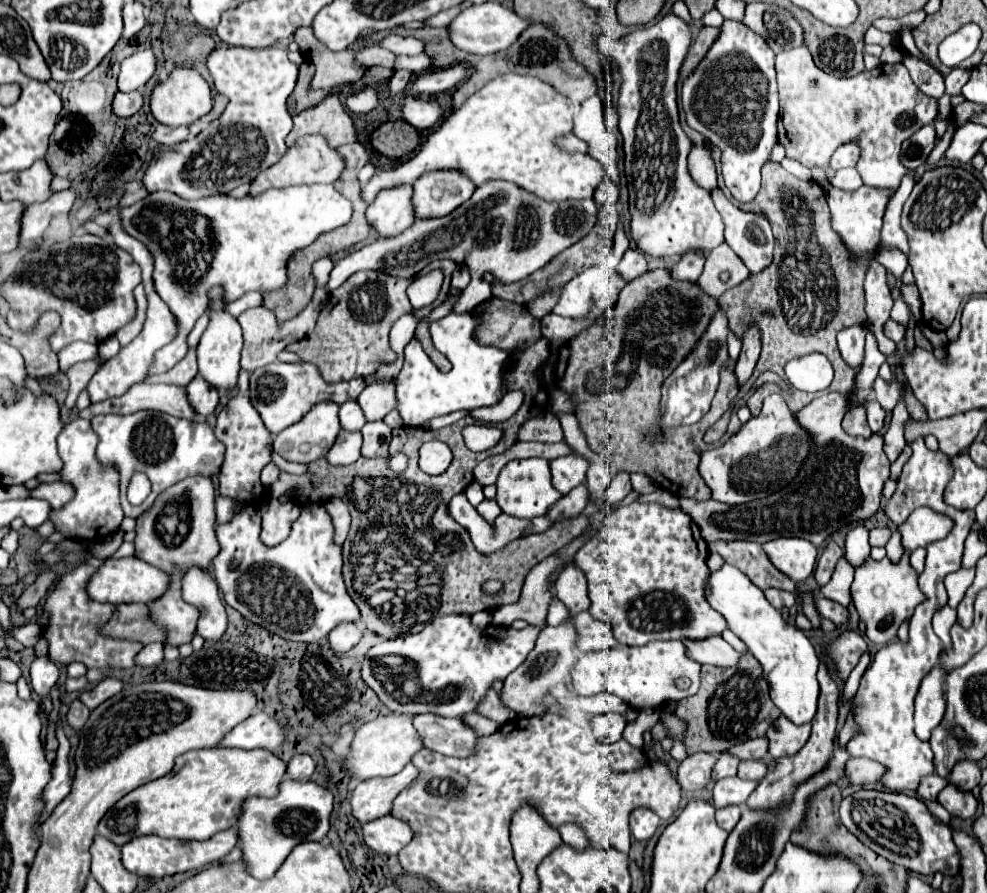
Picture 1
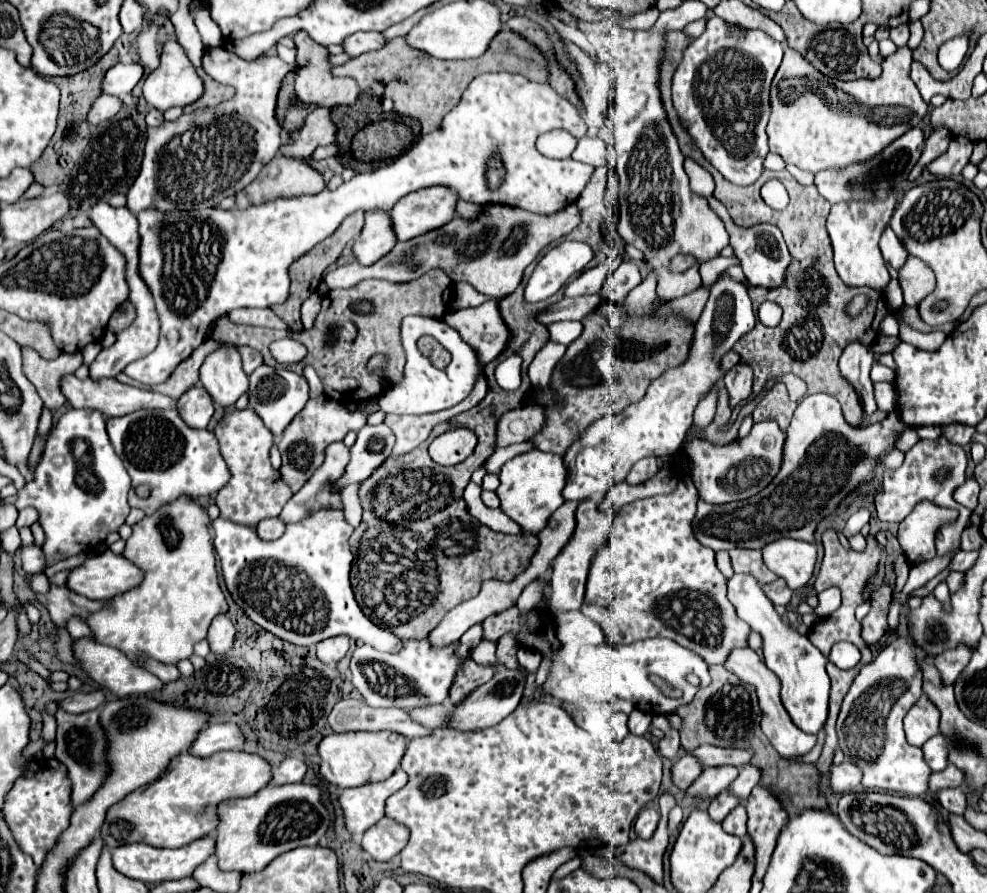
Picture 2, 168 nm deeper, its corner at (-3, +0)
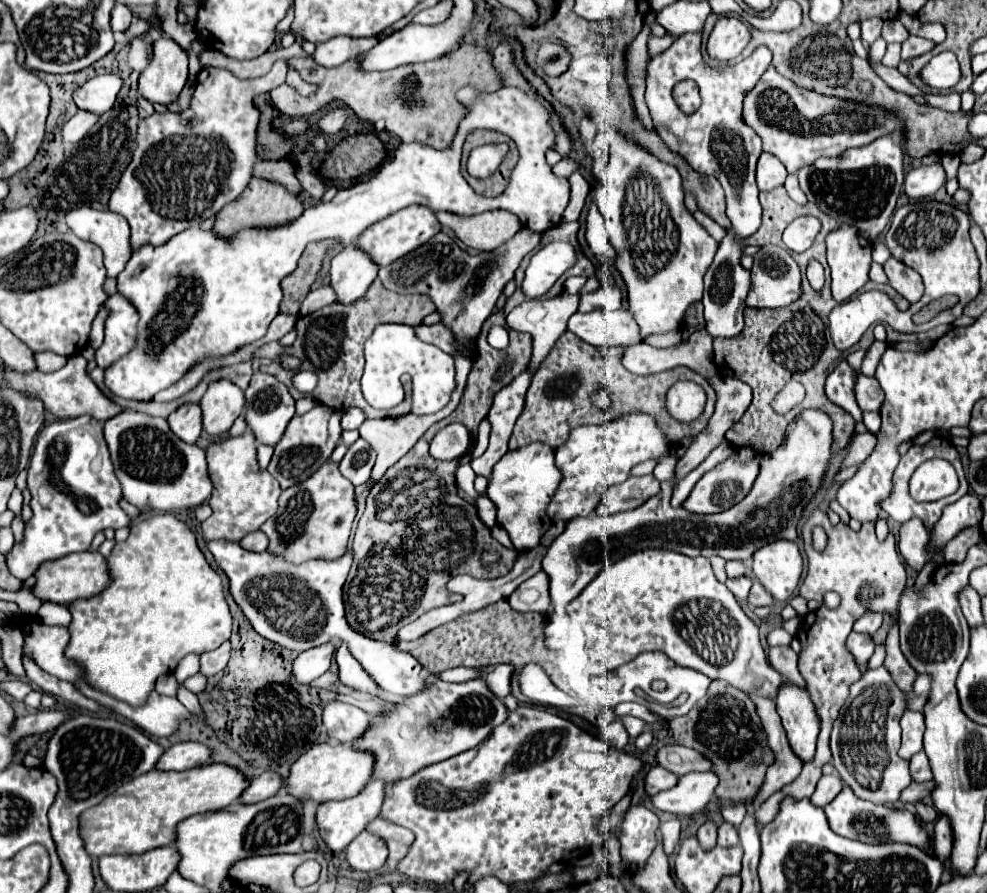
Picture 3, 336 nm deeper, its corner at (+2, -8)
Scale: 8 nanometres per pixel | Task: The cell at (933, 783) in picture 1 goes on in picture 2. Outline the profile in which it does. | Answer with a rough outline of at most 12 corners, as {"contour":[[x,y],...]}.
{"contour":[[963,789],[937,793],[941,807],[963,815],[967,807]]}

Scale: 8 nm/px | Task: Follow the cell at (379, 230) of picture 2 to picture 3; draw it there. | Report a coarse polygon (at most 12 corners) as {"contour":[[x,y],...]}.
{"contour":[[346,245],[334,259],[330,283],[338,301],[358,301],[376,279],[370,255]]}

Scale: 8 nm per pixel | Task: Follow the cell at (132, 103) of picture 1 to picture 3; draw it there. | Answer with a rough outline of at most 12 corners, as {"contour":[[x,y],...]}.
{"contour":[[78,111],[64,125],[64,141],[76,143],[92,129],[98,115]]}

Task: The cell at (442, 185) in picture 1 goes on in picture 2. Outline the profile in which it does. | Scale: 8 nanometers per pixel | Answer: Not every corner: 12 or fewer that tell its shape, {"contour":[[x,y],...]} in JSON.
{"contour":[[413,191],[389,211],[397,241],[455,217],[457,193]]}

